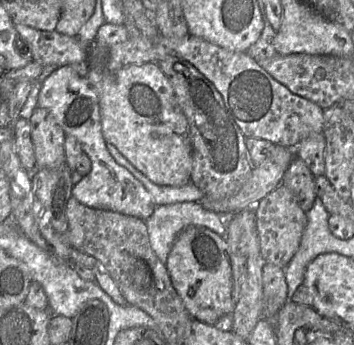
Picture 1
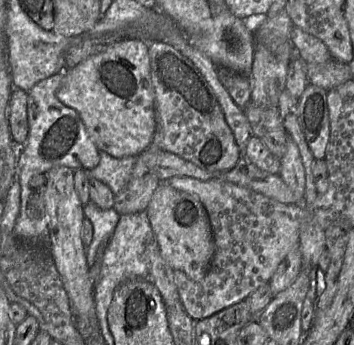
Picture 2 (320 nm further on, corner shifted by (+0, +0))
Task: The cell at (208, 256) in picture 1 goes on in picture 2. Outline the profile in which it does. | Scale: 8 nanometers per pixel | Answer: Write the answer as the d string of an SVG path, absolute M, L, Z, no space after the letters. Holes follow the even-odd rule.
M161 182L146 210L147 217L165 262L195 281L201 281L210 266L215 252L213 233L207 212L199 199Z

